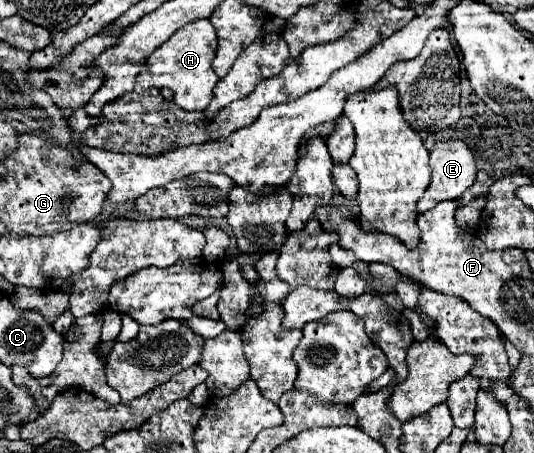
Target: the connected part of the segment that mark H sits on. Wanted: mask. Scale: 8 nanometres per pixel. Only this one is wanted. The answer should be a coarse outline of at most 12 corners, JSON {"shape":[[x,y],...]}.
{"shape":[[210,19],[192,21],[146,57],[134,91],[164,89],[204,111],[218,75]]}

